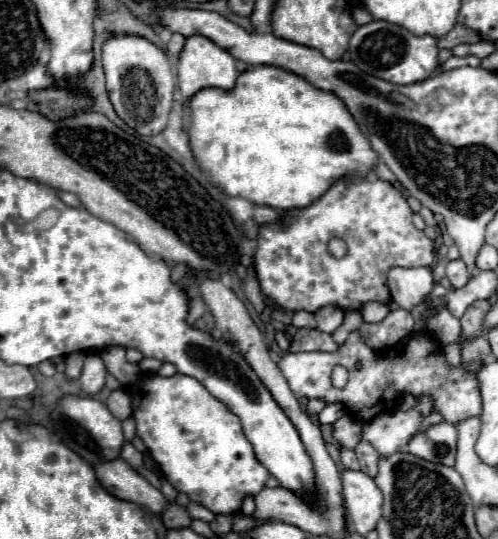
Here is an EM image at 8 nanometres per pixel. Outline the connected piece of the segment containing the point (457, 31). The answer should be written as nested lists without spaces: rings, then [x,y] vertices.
[[[455,25],[445,37],[441,37],[437,43],[439,43],[439,49],[453,49],[455,45],[459,43],[477,43],[481,37],[473,31],[469,31],[467,27],[463,25]]]

